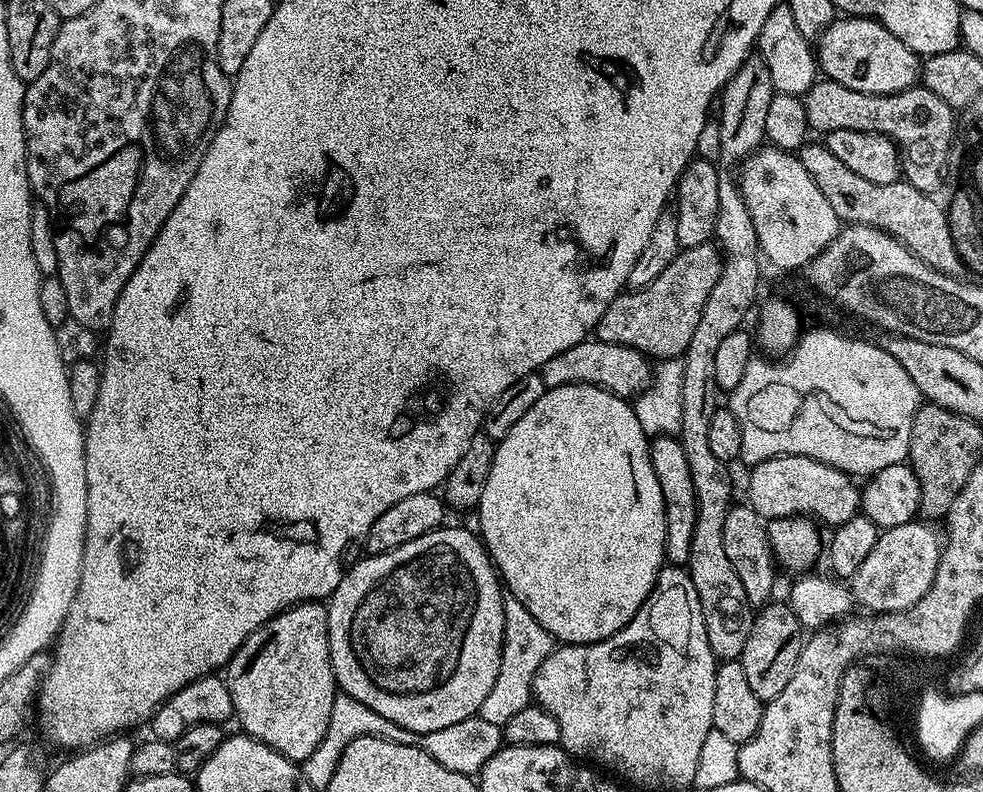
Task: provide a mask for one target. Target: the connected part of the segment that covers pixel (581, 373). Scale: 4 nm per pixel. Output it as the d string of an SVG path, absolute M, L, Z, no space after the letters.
M589 338L578 342L578 346L570 346L570 350L562 350L562 354L554 354L550 362L546 362L539 370L545 389L566 386L567 384L593 384L631 401L648 389L654 379L654 364L643 352L630 346L618 346L610 342L602 342Z

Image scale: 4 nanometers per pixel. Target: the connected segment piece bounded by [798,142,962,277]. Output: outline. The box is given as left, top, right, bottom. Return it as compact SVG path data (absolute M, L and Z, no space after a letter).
M806 142L798 155L806 174L814 178L814 186L822 190L826 202L834 209L834 214L845 225L865 224L888 232L898 242L902 242L919 260L926 262L934 270L947 276L959 277L962 265L950 238L947 211L929 193L918 190L903 179L894 182L870 182L862 174L854 174L844 163L838 162L824 143Z

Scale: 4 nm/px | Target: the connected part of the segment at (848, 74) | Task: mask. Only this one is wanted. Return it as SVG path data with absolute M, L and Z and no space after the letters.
M845 15L833 20L831 26L818 37L814 55L819 71L827 79L862 94L901 92L913 87L922 72L917 54L908 49L906 43L896 38L886 26L867 16Z

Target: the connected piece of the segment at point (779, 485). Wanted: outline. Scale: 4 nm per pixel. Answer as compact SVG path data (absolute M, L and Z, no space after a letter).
M775 456L751 465L746 503L769 522L788 517L807 517L821 525L850 522L860 512L860 488L857 481L829 464L809 456Z

